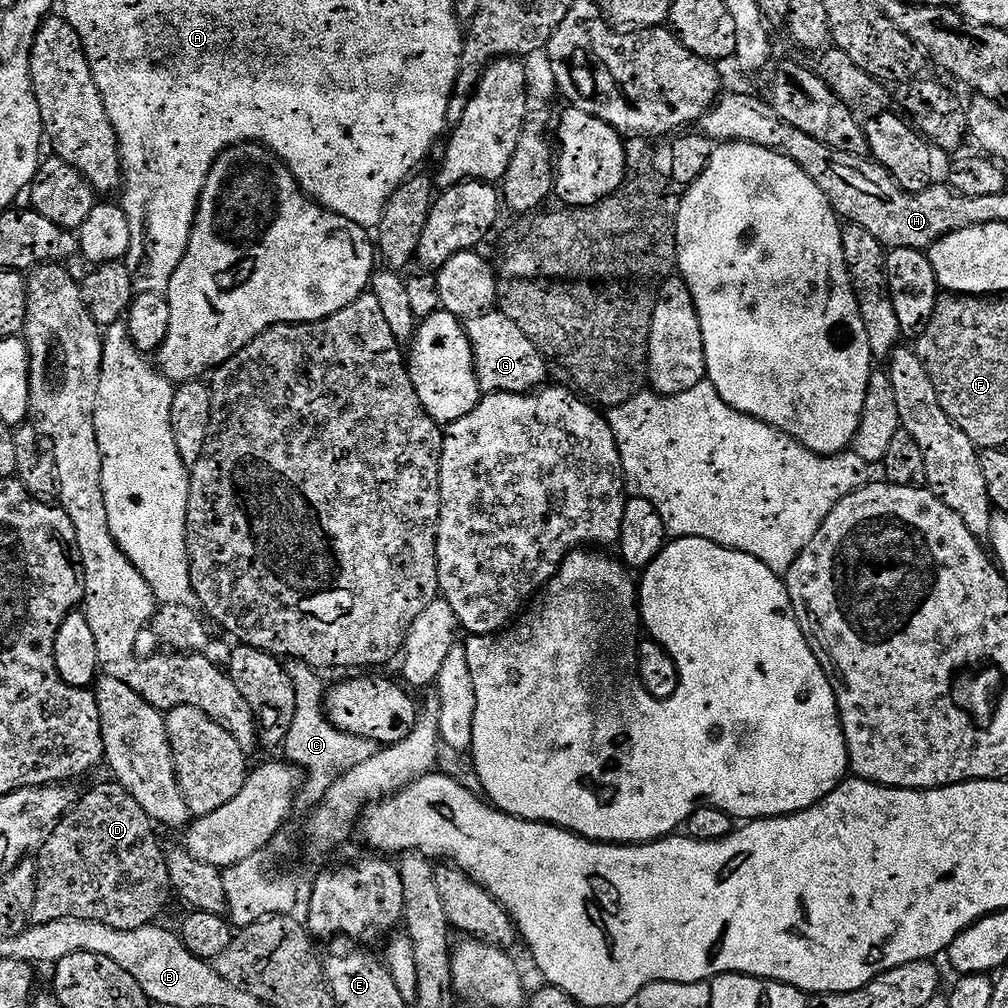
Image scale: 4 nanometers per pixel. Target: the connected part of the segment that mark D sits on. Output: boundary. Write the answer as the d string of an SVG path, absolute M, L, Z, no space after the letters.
M117 782L100 784L81 795L59 821L51 827L38 852L34 906L30 917L34 924L62 918L80 918L100 922L118 930L134 930L153 923L165 911L160 888L171 889L165 849L160 849L154 821Z

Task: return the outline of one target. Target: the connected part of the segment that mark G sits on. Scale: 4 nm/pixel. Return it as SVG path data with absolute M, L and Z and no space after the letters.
M489 310L478 312L467 321L468 341L474 354L476 377L485 393L531 393L548 376L548 364L539 346L504 312Z

